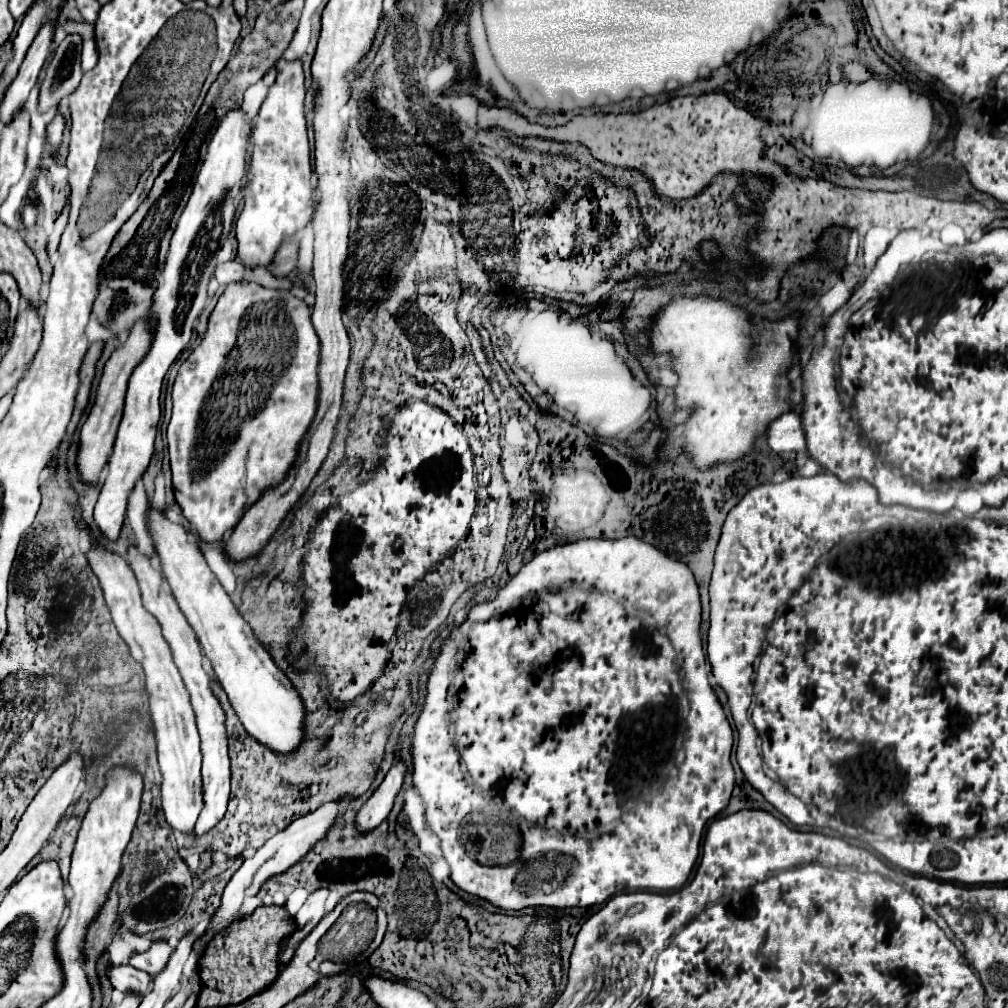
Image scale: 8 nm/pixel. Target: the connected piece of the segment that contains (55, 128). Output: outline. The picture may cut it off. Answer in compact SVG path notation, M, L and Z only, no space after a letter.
M54 116L54 120L48 124L48 142L50 142L50 148L52 152L58 150L60 146L60 138L62 138L62 130L64 130L64 120L62 116Z

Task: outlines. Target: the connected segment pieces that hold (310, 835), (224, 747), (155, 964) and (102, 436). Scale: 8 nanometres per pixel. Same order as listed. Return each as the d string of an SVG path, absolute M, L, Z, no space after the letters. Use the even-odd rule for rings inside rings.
M340 798L340 800L332 800L332 802L326 802L322 804L318 810L294 820L286 830L278 832L274 838L270 838L264 846L260 846L258 850L254 850L250 856L244 858L242 866L236 870L236 874L232 876L232 880L228 882L228 886L224 888L224 894L222 894L222 902L220 906L216 908L216 912L210 916L208 920L208 928L204 932L204 938L200 938L200 942L196 942L196 946L192 946L192 952L196 958L200 958L200 954L204 952L204 946L208 944L210 936L216 932L216 928L230 920L234 914L240 912L240 906L244 904L246 898L252 898L260 892L262 884L266 880L270 880L272 876L278 876L282 872L286 872L288 868L292 868L296 862L300 862L304 858L304 854L308 854L308 850L312 850L312 846L316 846L316 842L322 842L324 840L324 834L328 834L328 830L334 826L336 818L340 814L344 814L344 810L348 810L348 806L354 802L354 798Z
M136 548L128 550L128 562L130 568L134 570L138 584L140 584L140 592L142 592L142 602L144 608L160 622L162 626L162 634L166 638L166 642L170 644L172 656L174 656L174 664L180 670L180 676L184 678L184 684L190 692L192 698L192 706L196 712L196 722L198 722L198 730L200 730L200 738L202 738L202 782L204 782L204 810L200 812L200 818L196 822L194 834L196 838L200 838L202 834L210 832L220 818L226 812L226 802L228 802L228 794L230 794L230 756L228 756L228 730L226 730L226 714L212 690L212 680L206 674L202 660L202 648L200 642L192 630L192 626L188 624L188 620L184 618L184 614L178 610L178 604L174 600L172 594L166 594L162 590L162 578L160 574L152 568L150 558L144 556L142 552L138 552Z
M154 942L150 950L132 956L128 960L128 964L154 976L154 974L160 974L164 970L164 966L168 964L170 954L172 954L172 948L170 948L168 942Z
M140 318L140 322L136 322L136 326L132 328L128 340L122 346L118 346L112 352L112 356L108 358L108 362L104 364L104 370L102 370L102 376L100 376L100 382L96 388L96 400L90 408L86 422L80 428L80 446L78 446L78 454L76 454L76 468L78 468L80 482L86 486L96 486L104 466L108 464L108 458L114 448L118 424L120 424L122 412L124 412L128 380L132 376L132 370L144 358L144 354L148 354L148 326L144 326L144 320Z

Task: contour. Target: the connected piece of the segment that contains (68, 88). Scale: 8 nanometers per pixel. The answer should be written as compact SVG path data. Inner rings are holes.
M68 34L56 48L50 66L46 70L46 76L40 82L40 98L38 98L40 114L54 110L62 98L70 96L78 88L82 78L80 50L82 50L80 34Z

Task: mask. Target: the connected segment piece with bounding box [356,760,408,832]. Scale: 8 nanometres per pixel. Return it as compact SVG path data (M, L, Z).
M398 760L390 772L386 774L384 782L376 788L376 792L370 796L370 800L362 806L362 810L358 812L358 818L356 818L356 824L358 824L358 830L360 832L366 832L366 830L372 830L372 826L376 828L382 820L386 820L386 816L390 814L392 810L392 804L394 804L394 798L396 794L400 792L402 788L402 780L408 772L408 766Z

